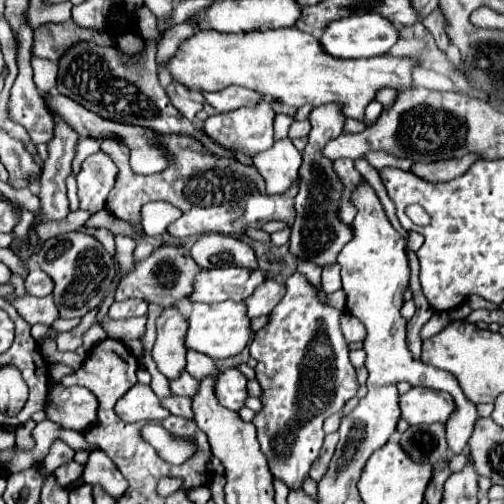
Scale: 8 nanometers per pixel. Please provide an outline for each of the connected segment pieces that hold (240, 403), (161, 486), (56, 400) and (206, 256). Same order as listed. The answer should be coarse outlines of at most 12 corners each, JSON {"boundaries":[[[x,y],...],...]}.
{"boundaries":[[[226,369],[214,385],[220,405],[238,411],[246,399],[246,377]],[[162,477],[156,493],[160,497],[178,491],[182,477]],[[86,387],[50,391],[50,421],[86,431],[96,423],[98,401]],[[202,235],[190,255],[202,269],[258,269],[246,243]]]}

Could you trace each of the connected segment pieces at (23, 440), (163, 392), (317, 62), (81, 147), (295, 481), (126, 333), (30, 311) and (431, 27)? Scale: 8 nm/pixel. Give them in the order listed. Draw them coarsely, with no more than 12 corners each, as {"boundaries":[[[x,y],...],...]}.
{"boundaries":[[[34,421],[18,427],[16,445],[30,449],[34,445],[30,429]],[[142,355],[142,363],[152,375],[150,387],[160,399],[174,395],[168,379],[158,373],[154,361]],[[296,27],[198,31],[164,63],[176,85],[242,85],[364,121],[408,57],[334,59]],[[82,139],[72,163],[74,175],[88,155],[100,149],[94,139]],[[302,273],[254,335],[272,477],[302,489],[358,391],[340,309]],[[146,317],[102,319],[108,337],[124,341],[140,339]],[[10,297],[30,325],[58,319],[54,299]],[[438,9],[424,19],[440,51],[450,41],[444,31],[444,17]]]}

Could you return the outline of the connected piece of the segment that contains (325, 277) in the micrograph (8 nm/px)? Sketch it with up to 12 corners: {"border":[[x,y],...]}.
{"border":[[340,267],[322,269],[326,294],[342,289]]}

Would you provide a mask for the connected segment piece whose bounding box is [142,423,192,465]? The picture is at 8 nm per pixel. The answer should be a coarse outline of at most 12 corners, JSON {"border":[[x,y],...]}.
{"border":[[146,423],[142,439],[172,465],[192,455],[188,439]]}

